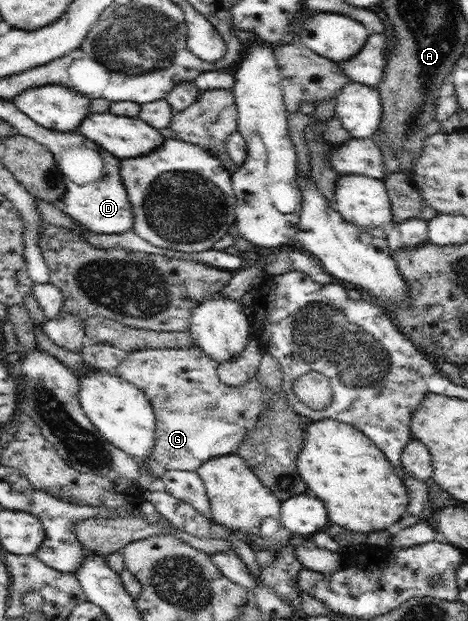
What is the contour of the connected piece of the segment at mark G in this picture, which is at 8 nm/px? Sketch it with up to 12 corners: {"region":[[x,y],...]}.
{"region":[[199,346],[144,348],[111,372],[156,415],[150,458],[197,471],[235,454],[272,400],[223,383]]}

